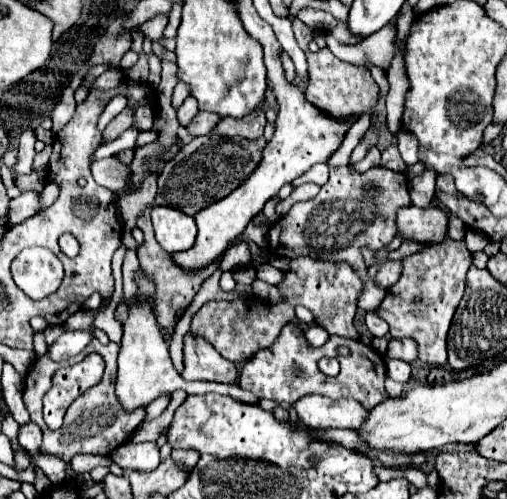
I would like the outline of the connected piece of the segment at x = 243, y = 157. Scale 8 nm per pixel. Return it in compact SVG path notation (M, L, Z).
M210 133L204 137L194 137L190 143L182 145L178 157L166 163L166 169L158 177L158 193L154 205L166 205L184 211L186 215L196 215L200 209L220 201L230 191L234 191L260 163L262 147L266 139L244 139L244 137L224 137Z

